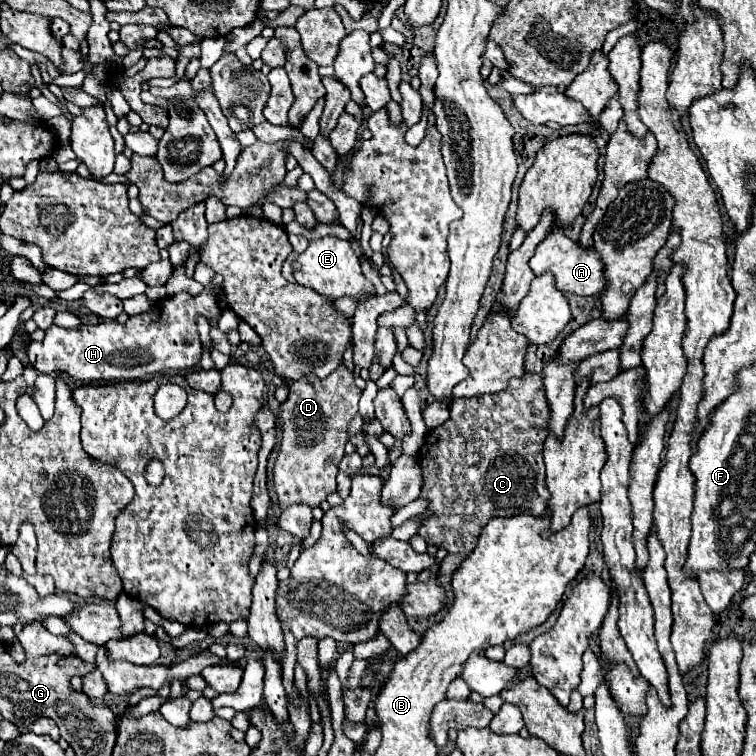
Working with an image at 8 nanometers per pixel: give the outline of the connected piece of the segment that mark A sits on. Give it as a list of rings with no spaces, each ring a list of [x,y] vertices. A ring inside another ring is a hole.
[[[560,229],[546,235],[546,239],[538,245],[534,257],[530,259],[530,267],[534,275],[542,275],[550,271],[554,275],[556,287],[562,293],[576,293],[582,297],[598,295],[604,291],[604,265],[594,249],[582,249],[578,243],[574,243],[570,237],[566,237]]]

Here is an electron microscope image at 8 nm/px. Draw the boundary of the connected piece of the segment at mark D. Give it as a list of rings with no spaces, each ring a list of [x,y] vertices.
[[[340,363],[326,379],[302,375],[290,385],[288,397],[280,403],[280,451],[274,463],[274,489],[280,509],[304,503],[310,507],[326,501],[336,491],[338,463],[344,457],[348,427],[358,413],[360,389],[354,385],[352,371]]]

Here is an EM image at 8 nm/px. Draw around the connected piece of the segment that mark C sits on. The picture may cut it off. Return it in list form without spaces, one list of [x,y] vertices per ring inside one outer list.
[[[536,373],[512,379],[506,391],[494,395],[454,399],[448,421],[428,431],[420,447],[420,497],[428,501],[432,515],[424,517],[416,535],[428,545],[466,557],[488,519],[520,513],[540,517],[550,497],[548,489],[544,489],[546,473],[542,459],[546,427],[548,403],[542,377]]]

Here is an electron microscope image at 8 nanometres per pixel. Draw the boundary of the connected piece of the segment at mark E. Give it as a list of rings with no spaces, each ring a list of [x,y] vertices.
[[[332,235],[314,239],[314,241],[310,241],[308,249],[296,257],[296,263],[300,263],[300,269],[294,269],[296,283],[310,287],[328,299],[338,299],[344,295],[358,297],[364,291],[374,291],[372,283],[366,281],[362,275],[360,261],[358,261],[354,249],[350,247],[350,241],[344,241],[344,239],[338,239]]]

